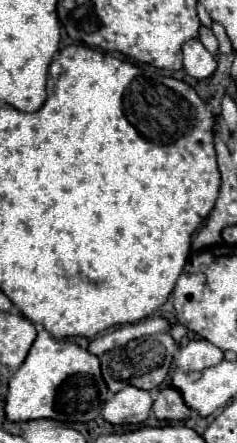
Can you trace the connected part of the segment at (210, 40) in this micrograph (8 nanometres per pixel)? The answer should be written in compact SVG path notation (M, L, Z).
M201 24L199 26L199 32L197 32L197 38L199 38L199 42L209 50L209 52L215 52L217 50L217 40L213 38L213 34L211 34L211 30L205 26L205 24Z

